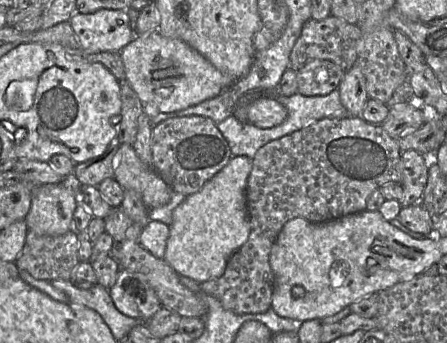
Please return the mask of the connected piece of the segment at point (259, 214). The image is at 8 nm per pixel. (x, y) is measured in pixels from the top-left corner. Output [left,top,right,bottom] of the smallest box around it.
[201,117,401,315]

